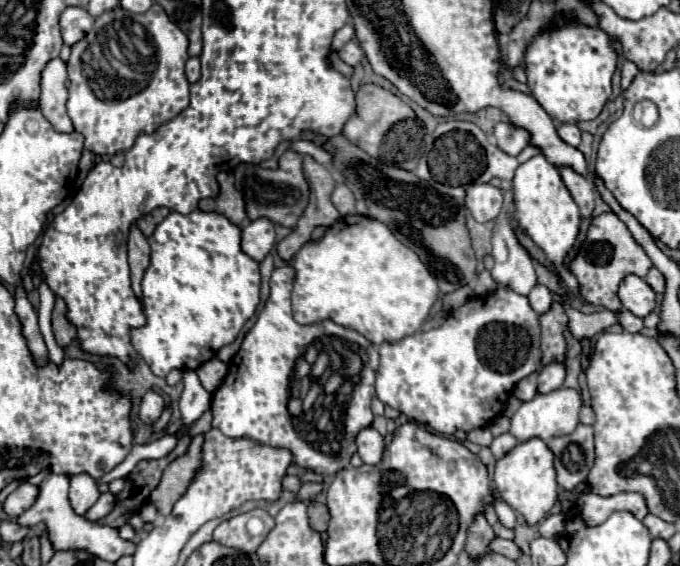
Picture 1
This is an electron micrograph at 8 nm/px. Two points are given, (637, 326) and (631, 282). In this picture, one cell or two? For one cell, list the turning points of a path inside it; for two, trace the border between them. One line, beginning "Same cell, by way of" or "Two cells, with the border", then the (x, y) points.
Two cells, with the border (623, 309), (630, 310), (631, 314), (634, 314), (635, 316), (644, 319)

